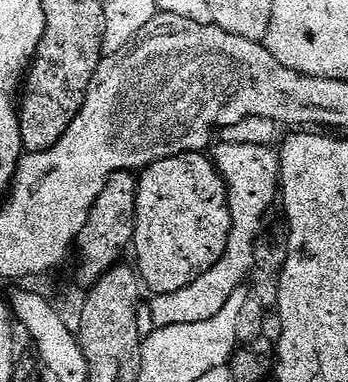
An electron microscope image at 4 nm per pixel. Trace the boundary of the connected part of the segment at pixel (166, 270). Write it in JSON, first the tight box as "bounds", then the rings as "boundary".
{"bounds":[134,152,231,296],"boundary":[[[186,152],[173,158],[153,162],[142,169],[138,177],[137,214],[135,215],[134,263],[148,293],[160,296],[185,290],[205,270],[209,270],[223,257],[231,233],[231,211],[227,197],[227,184],[216,168],[214,159],[201,152]]]}

